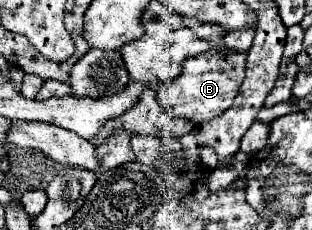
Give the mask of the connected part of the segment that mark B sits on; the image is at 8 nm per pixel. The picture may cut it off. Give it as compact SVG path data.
M184 19L184 25L192 27L198 37L208 39L220 51L208 51L186 59L180 77L166 83L166 85L160 85L160 89L156 91L156 97L172 117L186 117L186 119L192 119L196 125L200 125L202 121L208 121L208 119L220 115L222 111L226 111L232 105L232 101L238 95L238 89L245 78L247 55L226 49L222 45L222 37L227 31L217 25L198 19Z

